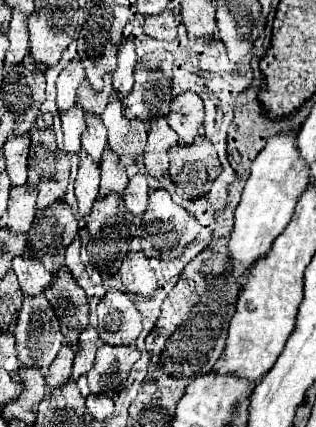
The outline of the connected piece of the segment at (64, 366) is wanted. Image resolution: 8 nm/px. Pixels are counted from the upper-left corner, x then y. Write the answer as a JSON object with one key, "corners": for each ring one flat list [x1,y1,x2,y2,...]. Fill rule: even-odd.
{"corners":[[63,345,61,351,57,353,57,357,53,359,51,367,49,367,49,373,47,373,47,385,51,389,51,393,57,393,61,389,61,385,65,385,71,377,71,367,73,367,73,357,75,357,75,351,71,345]]}

